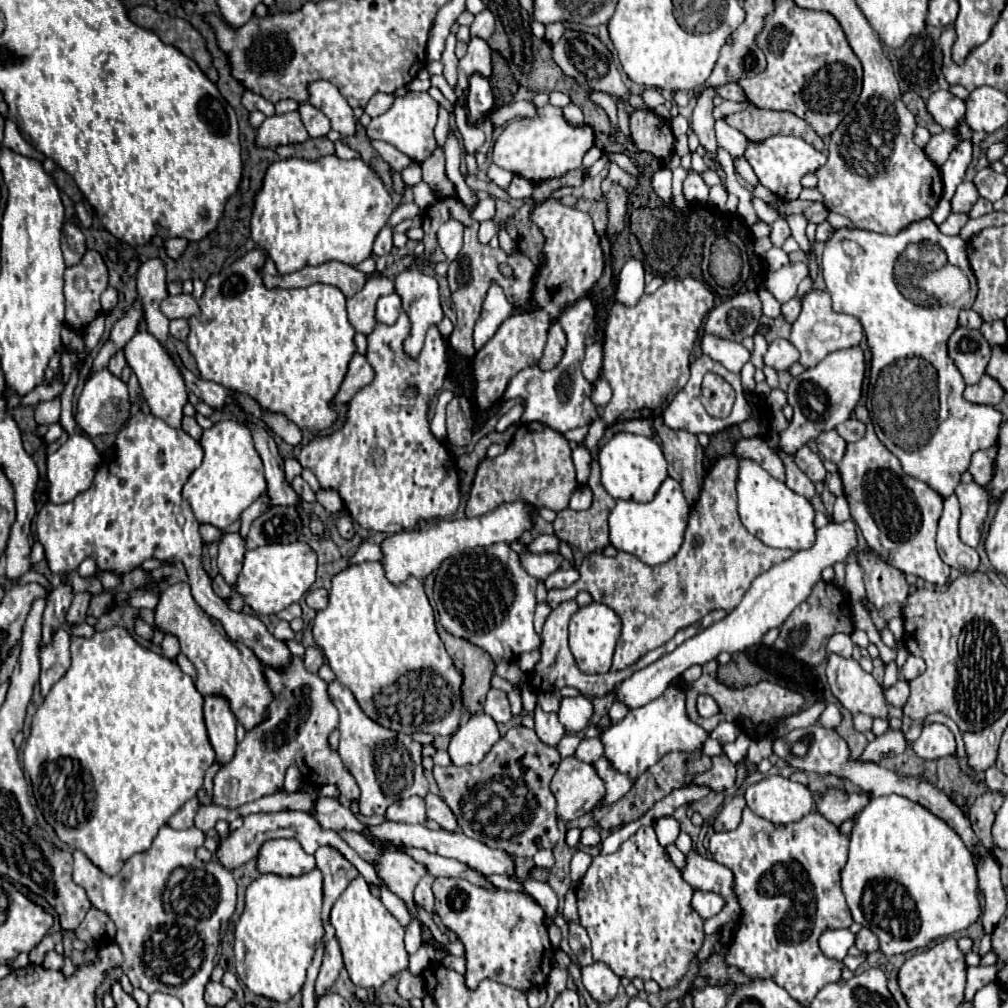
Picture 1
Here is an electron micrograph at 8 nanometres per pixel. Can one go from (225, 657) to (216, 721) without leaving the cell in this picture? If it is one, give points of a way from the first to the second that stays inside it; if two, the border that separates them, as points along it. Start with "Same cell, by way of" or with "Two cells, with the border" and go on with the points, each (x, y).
Two cells, with the border (204, 698), (207, 695), (222, 695), (225, 697), (238, 722)

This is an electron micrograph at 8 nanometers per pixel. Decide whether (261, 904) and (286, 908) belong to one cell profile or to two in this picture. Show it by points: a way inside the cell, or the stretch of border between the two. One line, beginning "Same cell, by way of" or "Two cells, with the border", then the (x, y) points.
Same cell, by way of (287, 906)

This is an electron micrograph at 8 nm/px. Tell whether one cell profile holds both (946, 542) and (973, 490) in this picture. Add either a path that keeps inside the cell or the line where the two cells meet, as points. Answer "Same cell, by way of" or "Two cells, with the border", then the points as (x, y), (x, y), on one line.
Two cells, with the border (954, 494), (960, 503), (959, 537), (965, 545), (975, 548)

